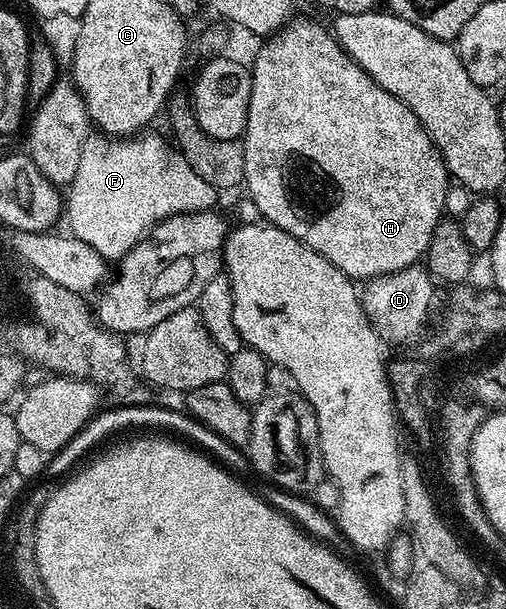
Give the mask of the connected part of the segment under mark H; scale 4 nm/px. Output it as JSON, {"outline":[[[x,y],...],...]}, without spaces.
{"outline":[[[295,17],[263,42],[266,43],[259,48],[258,55],[250,66],[252,96],[248,104],[246,133],[241,139],[244,148],[245,193],[256,202],[269,225],[296,236],[308,248],[320,252],[324,260],[343,270],[352,280],[379,278],[381,274],[391,274],[415,265],[430,246],[432,232],[436,232],[436,224],[443,221],[448,175],[444,160],[438,154],[434,141],[428,136],[420,120],[416,120],[412,108],[408,108],[408,104],[392,96],[392,92],[380,88],[380,84],[376,84],[376,80],[372,80],[372,76],[368,76],[368,72],[360,68],[360,64],[356,64],[346,55],[333,33],[310,18]]]}

